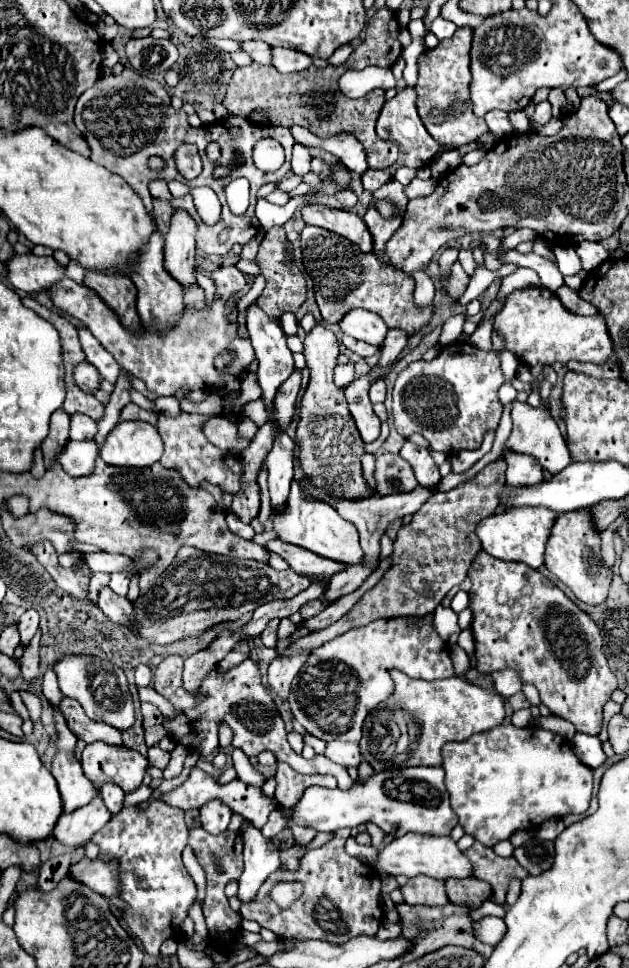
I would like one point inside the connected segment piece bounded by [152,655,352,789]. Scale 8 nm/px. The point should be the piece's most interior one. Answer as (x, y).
(238, 698)

